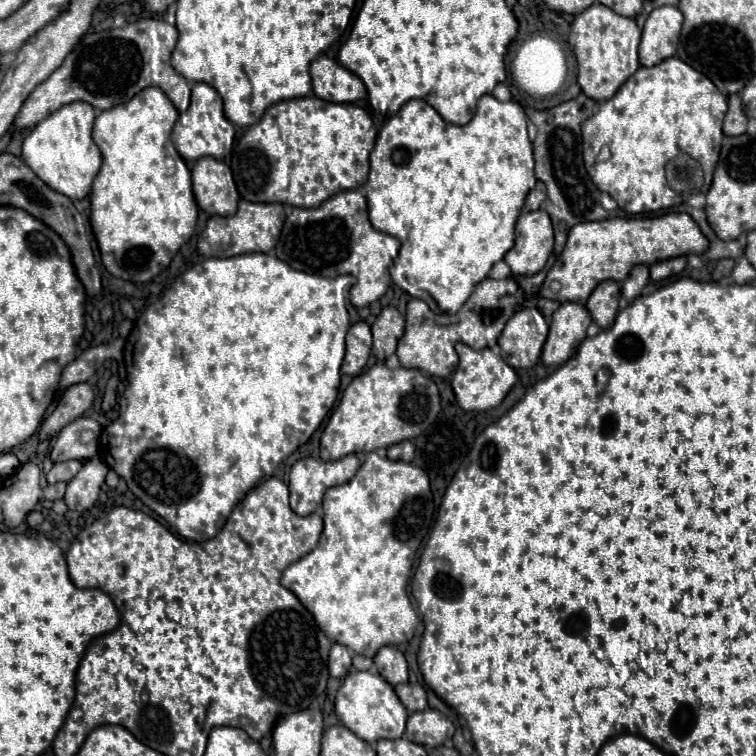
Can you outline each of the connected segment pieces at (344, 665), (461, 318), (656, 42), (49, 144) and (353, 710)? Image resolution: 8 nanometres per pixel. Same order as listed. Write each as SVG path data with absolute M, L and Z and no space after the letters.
M334 643L330 649L330 659L328 659L328 671L332 677L336 679L344 679L350 671L352 659L350 659L350 651L344 645Z
M484 279L482 283L476 285L468 301L454 315L432 313L426 301L412 299L406 309L406 333L398 341L396 355L402 367L414 367L432 377L448 377L456 371L458 365L458 355L454 345L458 341L464 341L472 349L496 347L500 331L503 331L506 321L512 319L512 315L520 307L524 307L526 299L528 293L524 293L524 289L520 289L520 285L514 279L500 279L500 281Z
M656 7L642 29L639 44L639 63L644 67L654 67L660 61L672 57L678 47L682 27L682 13L678 7Z
M74 101L44 121L40 121L22 143L22 159L24 163L52 189L64 193L70 199L84 199L90 193L90 185L102 165L102 155L92 141L92 123L96 111L90 103Z
M352 671L344 679L342 687L336 693L334 711L352 733L356 733L360 739L364 739L368 743L376 743L380 739L402 737L406 719L408 719L408 711L402 705L402 701L398 699L394 687L388 685L388 681L384 681L384 677L380 677L378 673L370 673L370 671Z

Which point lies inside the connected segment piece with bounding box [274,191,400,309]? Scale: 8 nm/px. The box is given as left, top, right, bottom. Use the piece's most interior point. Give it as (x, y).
(336, 237)

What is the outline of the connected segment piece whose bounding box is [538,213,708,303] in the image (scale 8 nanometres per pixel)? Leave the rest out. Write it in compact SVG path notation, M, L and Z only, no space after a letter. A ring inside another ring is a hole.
M666 213L660 217L630 217L628 221L622 217L612 217L612 219L604 219L604 221L584 221L578 223L576 227L572 227L568 231L568 241L564 251L558 257L558 263L554 265L554 269L548 271L542 289L538 291L538 297L546 297L546 299L554 299L554 301L578 301L578 303L586 303L590 293L594 291L594 287L606 279L614 279L618 283L622 283L630 269L634 265L652 265L656 261L664 261L670 257L678 257L678 255L690 255L690 253L702 253L706 251L708 241L702 235L700 227L692 221L692 217L688 213ZM552 283L558 283L556 289L552 289Z

